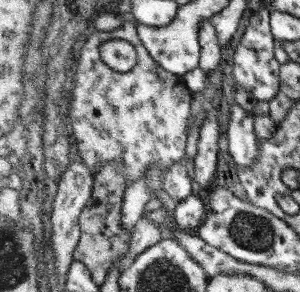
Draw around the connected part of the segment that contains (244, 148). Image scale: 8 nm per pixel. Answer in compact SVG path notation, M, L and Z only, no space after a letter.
M231 106L231 114L226 132L228 149L237 166L248 169L259 158L258 142L261 140L256 135L255 116L242 106Z

